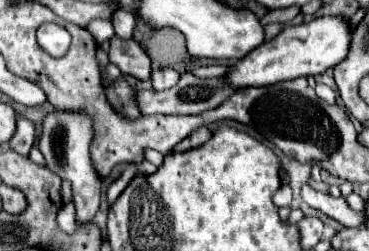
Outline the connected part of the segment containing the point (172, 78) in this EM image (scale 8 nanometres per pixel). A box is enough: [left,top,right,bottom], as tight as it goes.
[151,70,179,90]

